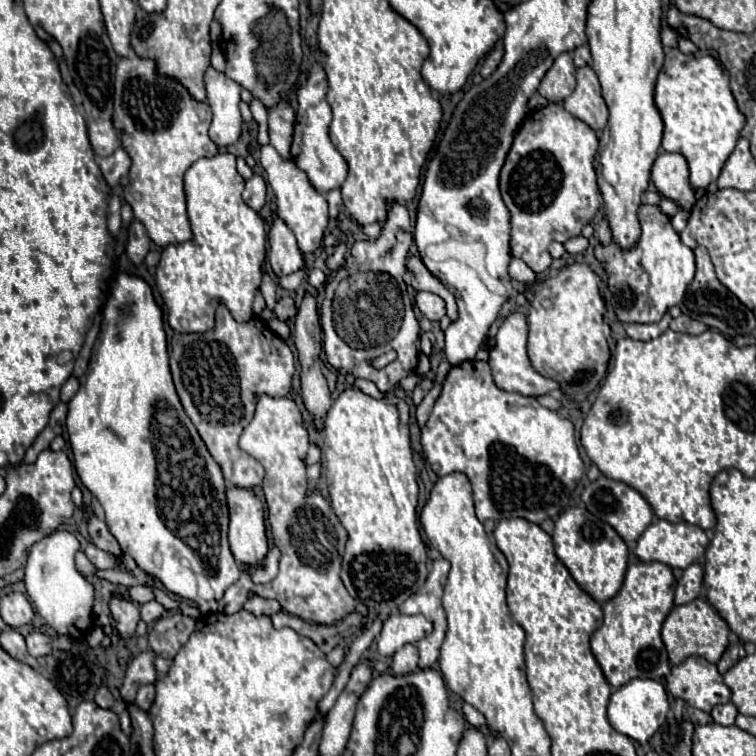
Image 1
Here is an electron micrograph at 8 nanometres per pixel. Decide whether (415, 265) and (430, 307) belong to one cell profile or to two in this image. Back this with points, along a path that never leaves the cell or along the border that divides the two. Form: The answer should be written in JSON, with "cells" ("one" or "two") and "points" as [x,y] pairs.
{"cells":"two","points":[[416,292],[426,291],[429,293],[436,293],[437,295],[439,295],[439,297],[442,297],[446,303],[446,314]]}

